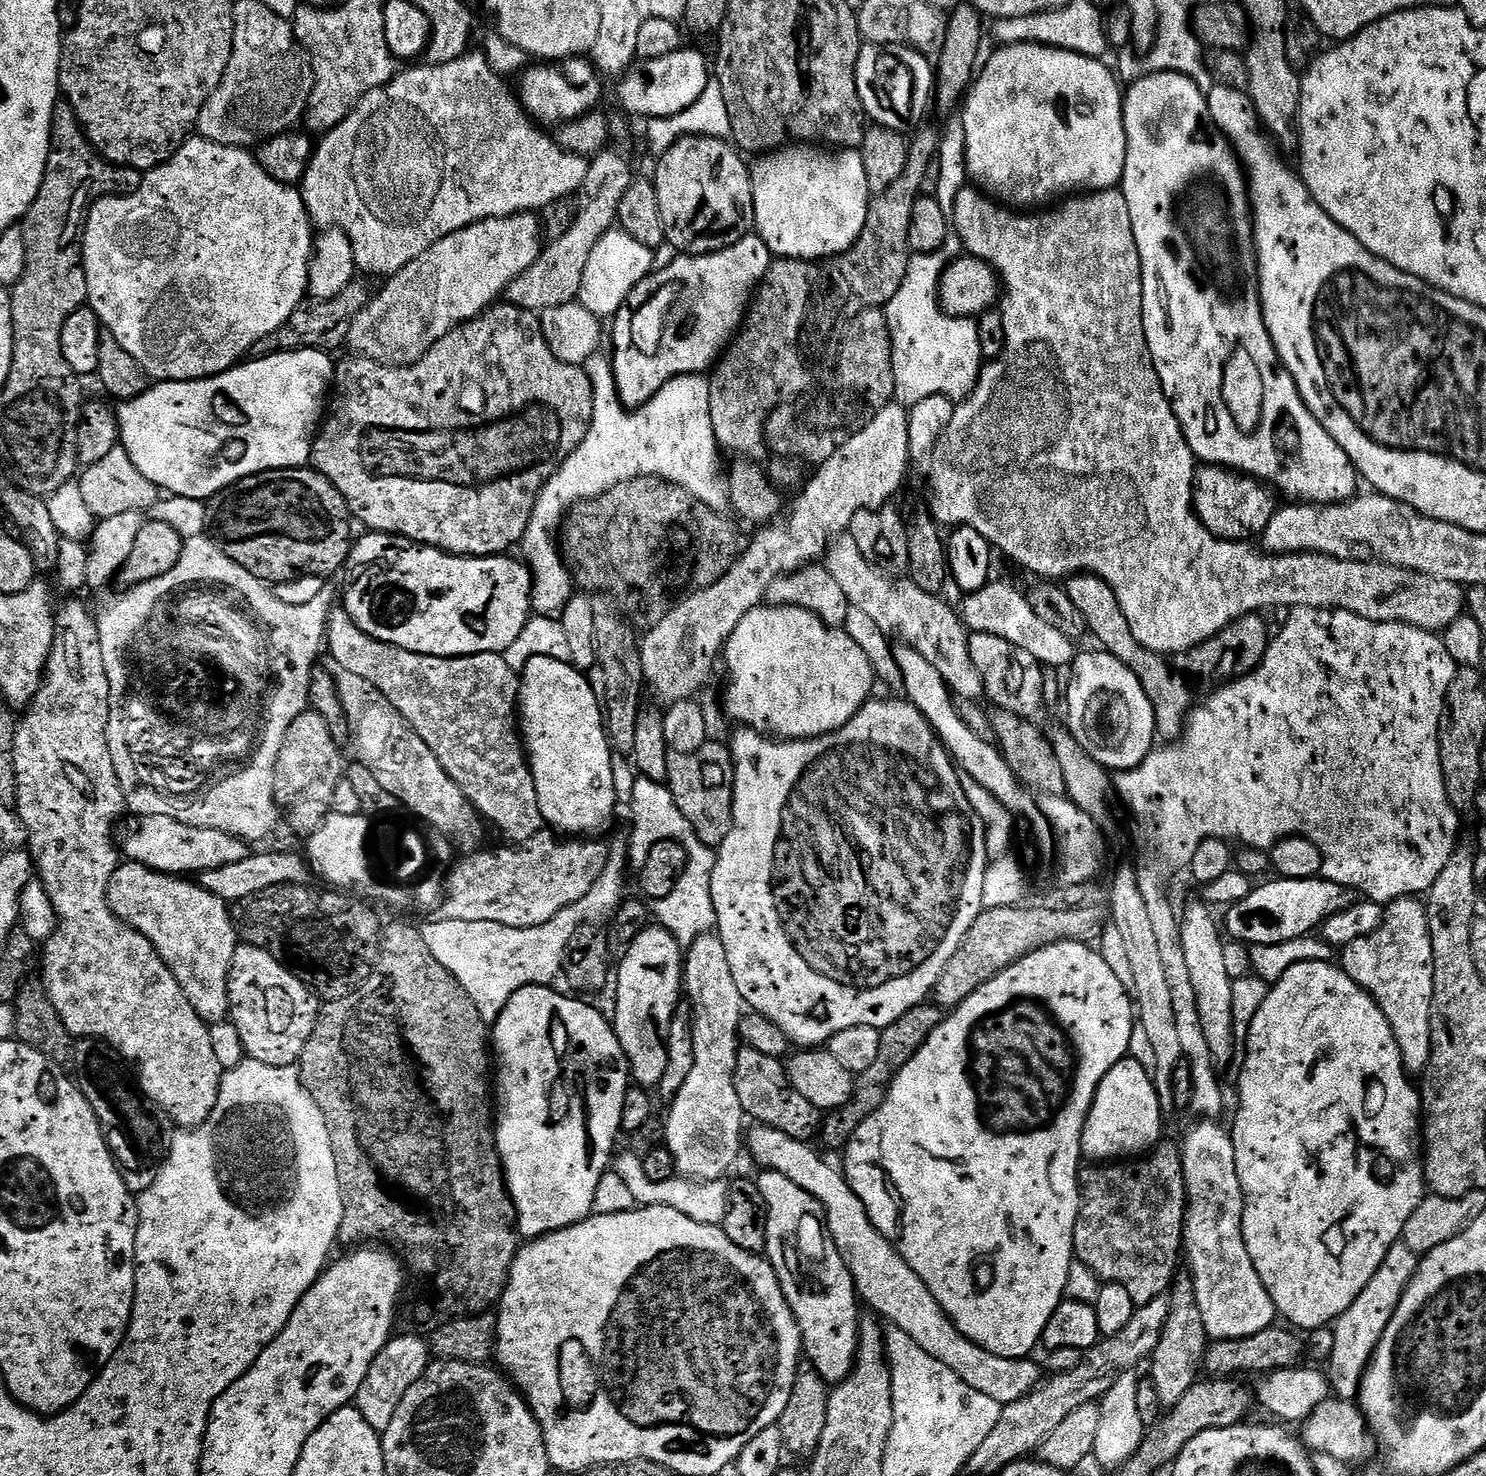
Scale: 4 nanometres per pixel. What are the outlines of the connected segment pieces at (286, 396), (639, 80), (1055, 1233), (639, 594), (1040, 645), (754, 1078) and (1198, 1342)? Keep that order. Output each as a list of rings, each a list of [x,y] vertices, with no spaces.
[[[300,348],[296,352],[275,352],[272,356],[256,356],[245,359],[227,372],[220,372],[205,380],[166,380],[153,383],[144,393],[133,400],[125,400],[115,409],[116,421],[120,424],[120,444],[130,454],[130,462],[142,470],[142,475],[150,478],[157,489],[166,491],[173,497],[192,498],[207,502],[214,494],[242,478],[259,472],[269,472],[272,468],[303,468],[312,459],[312,441],[316,439],[326,415],[326,401],[330,396],[330,385],[334,380],[334,360],[327,352],[317,352],[314,348]]]
[[[691,46],[679,52],[666,54],[666,58],[641,60],[623,73],[620,84],[620,104],[632,116],[663,118],[673,116],[698,102],[702,90],[706,90],[710,79],[710,60]]]
[[[1069,940],[1045,944],[1029,952],[1014,966],[999,972],[990,982],[978,986],[970,998],[943,1017],[930,1038],[926,1038],[923,1048],[918,1049],[892,1079],[882,1106],[878,1106],[868,1120],[860,1123],[860,1128],[854,1130],[843,1149],[844,1177],[854,1194],[862,1198],[872,1225],[895,1245],[900,1257],[926,1284],[938,1306],[960,1333],[970,1342],[982,1346],[982,1350],[998,1354],[998,1358],[1022,1360],[1031,1357],[1036,1344],[1038,1348],[1041,1343],[1050,1314],[1054,1314],[1060,1301],[1065,1299],[1066,1274],[1070,1274],[1070,1266],[1074,1263],[1074,1226],[1080,1217],[1082,1130],[1096,1097],[1097,1086],[1117,1062],[1128,1056],[1133,1023],[1134,1001],[1117,975],[1106,966],[1099,951]]]
[[[646,475],[623,480],[597,500],[583,500],[576,505],[562,521],[558,543],[573,581],[579,587],[581,584],[585,593],[611,598],[637,629],[647,630],[666,618],[677,598],[697,588],[714,586],[742,555],[746,536],[726,517],[724,512],[715,512],[682,486]]]
[[[989,582],[977,592],[969,592],[963,597],[962,619],[972,632],[998,634],[998,638],[1006,638],[1006,642],[1014,642],[1014,646],[1022,646],[1029,654],[1034,654],[1045,669],[1067,669],[1078,655],[1077,645],[1066,634],[1053,630],[1047,622],[1041,622],[1030,610],[1030,602],[1023,591],[1011,588],[1008,584]]]
[[[741,1047],[736,1054],[734,1070],[734,1090],[738,1090],[738,1102],[742,1102],[745,1117],[756,1119],[757,1125],[774,1130],[782,1130],[782,1134],[790,1134],[795,1140],[811,1141],[819,1133],[822,1114],[798,1090],[788,1085],[788,1073],[785,1065],[775,1056],[758,1054],[758,1050]]]
[[[1177,1275],[1173,1279],[1167,1298],[1166,1326],[1162,1326],[1162,1338],[1150,1357],[1150,1365],[1152,1364],[1150,1379],[1154,1390],[1158,1390],[1158,1402],[1164,1410],[1182,1402],[1186,1390],[1190,1390],[1190,1386],[1196,1384],[1210,1343],[1206,1322],[1202,1322],[1202,1310],[1198,1310],[1198,1298],[1191,1275]]]

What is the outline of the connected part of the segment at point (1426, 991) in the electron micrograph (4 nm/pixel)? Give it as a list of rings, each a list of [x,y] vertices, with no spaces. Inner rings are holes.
[[[1411,896],[1392,901],[1387,905],[1378,930],[1347,944],[1339,953],[1338,964],[1363,992],[1372,996],[1386,1016],[1402,1056],[1404,1071],[1409,1074],[1423,1073],[1428,1067],[1432,1049],[1430,1014],[1434,998],[1434,954],[1427,907]]]

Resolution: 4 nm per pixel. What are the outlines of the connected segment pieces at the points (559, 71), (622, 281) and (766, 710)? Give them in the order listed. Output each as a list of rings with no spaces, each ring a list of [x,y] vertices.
[[[573,58],[561,64],[544,62],[536,67],[540,68],[529,67],[518,80],[518,99],[533,121],[544,126],[556,126],[561,122],[577,120],[579,116],[585,116],[599,105],[596,103],[604,92],[600,85],[602,76],[591,59]]]
[[[613,230],[594,246],[590,258],[586,261],[586,274],[582,274],[582,290],[578,297],[578,302],[590,310],[590,314],[601,318],[615,317],[616,312],[626,302],[630,290],[638,286],[648,276],[652,275],[654,265],[652,265],[653,249],[642,246],[638,238],[626,234],[623,230]]]
[[[765,603],[761,607],[750,610],[750,614],[746,614],[746,618],[742,618],[742,622],[738,622],[734,634],[730,634],[727,644],[724,645],[722,660],[723,663],[728,663],[728,689],[724,692],[725,714],[730,719],[737,720],[737,725],[751,728],[754,732],[767,734],[772,738],[802,740],[825,736],[828,732],[837,732],[841,726],[854,718],[854,714],[859,712],[860,707],[867,704],[873,695],[874,673],[870,666],[870,658],[866,658],[866,654],[862,654],[858,642],[854,642],[854,638],[850,638],[844,628],[829,628],[822,622],[822,618],[810,614],[810,610],[802,610],[794,606],[774,606]]]

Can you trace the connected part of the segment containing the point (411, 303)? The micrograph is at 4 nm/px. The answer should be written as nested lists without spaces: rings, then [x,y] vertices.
[[[519,212],[513,216],[483,220],[442,238],[442,242],[434,242],[434,246],[430,246],[422,258],[414,258],[410,266],[387,277],[385,284],[388,285],[377,296],[375,293],[362,314],[354,318],[346,341],[347,347],[352,347],[351,351],[355,355],[365,356],[393,368],[404,368],[418,362],[427,354],[430,346],[434,346],[434,342],[497,303],[505,295],[510,282],[534,266],[542,251],[540,240],[542,225],[539,215],[536,212]]]

